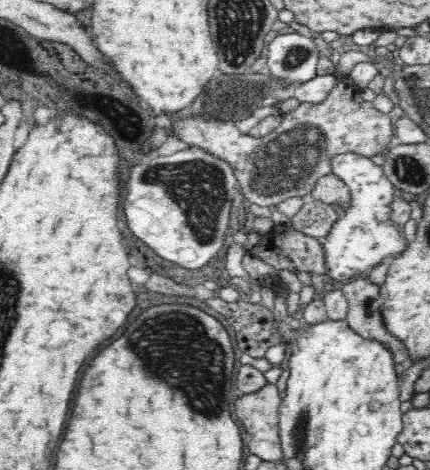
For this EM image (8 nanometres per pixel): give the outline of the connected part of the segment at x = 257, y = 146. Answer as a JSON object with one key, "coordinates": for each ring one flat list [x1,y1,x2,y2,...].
{"coordinates":[[349,78,335,82,334,87,335,89,331,89,331,95,327,95,327,99,323,103,317,103,317,105,301,103,295,111,284,113,279,126,260,139,239,132,236,126,237,122,229,120,205,118,195,116,193,113,186,117,181,115,182,111,167,114,167,117,171,119,170,128,175,136,185,141,189,146,197,146,228,163,235,178,242,186,241,193,243,193,245,200,249,200,255,205,269,207,293,196,308,198,315,183,321,177,333,174,331,162,336,155,351,152,370,158,375,153,383,155,395,142,394,129,391,128,389,115,377,111,372,103,363,101,360,97,360,90]]}

